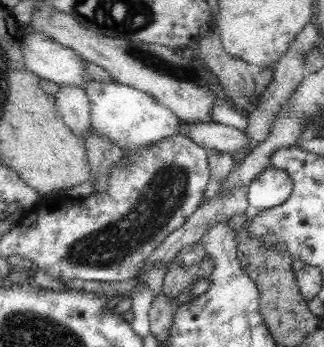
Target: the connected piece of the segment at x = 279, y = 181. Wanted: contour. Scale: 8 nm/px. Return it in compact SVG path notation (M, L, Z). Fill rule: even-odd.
M267 167L247 186L252 211L259 212L284 204L293 188L293 180L285 170Z

